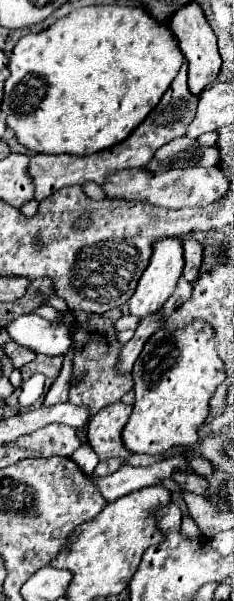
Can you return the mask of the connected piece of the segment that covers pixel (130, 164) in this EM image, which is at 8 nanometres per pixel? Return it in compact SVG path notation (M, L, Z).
M183 64L175 80L171 82L169 90L163 94L161 102L157 104L157 108L153 108L151 114L139 124L139 128L135 128L133 134L121 144L97 152L95 156L39 156L39 154L31 156L27 172L35 184L33 198L41 202L65 186L77 186L77 184L83 186L85 182L105 184L105 180L119 170L141 168L143 164L147 164L147 160L151 160L153 152L159 150L163 144L171 142L173 138L185 136L187 124L195 116L195 108L197 108L197 98L187 92L187 64Z

